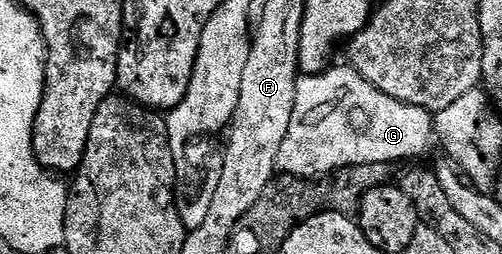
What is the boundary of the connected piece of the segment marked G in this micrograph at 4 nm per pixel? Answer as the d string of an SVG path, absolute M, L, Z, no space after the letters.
M350 66L335 67L300 75L295 81L295 105L289 118L289 130L285 134L285 142L281 142L277 150L277 168L280 173L314 178L365 162L394 165L395 160L411 160L421 155L430 146L431 140L433 144L432 113L405 102L397 102L397 98L389 98L389 94L365 82L365 78L361 78L361 74L357 74Z

